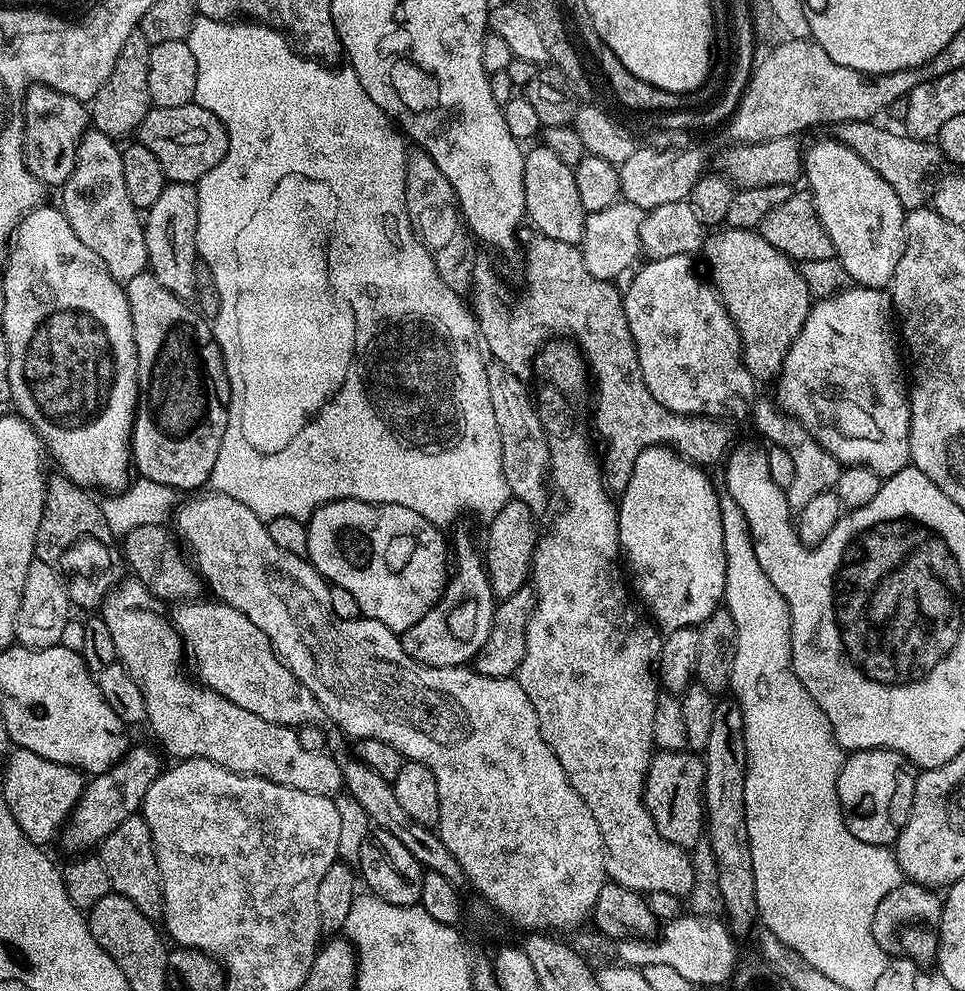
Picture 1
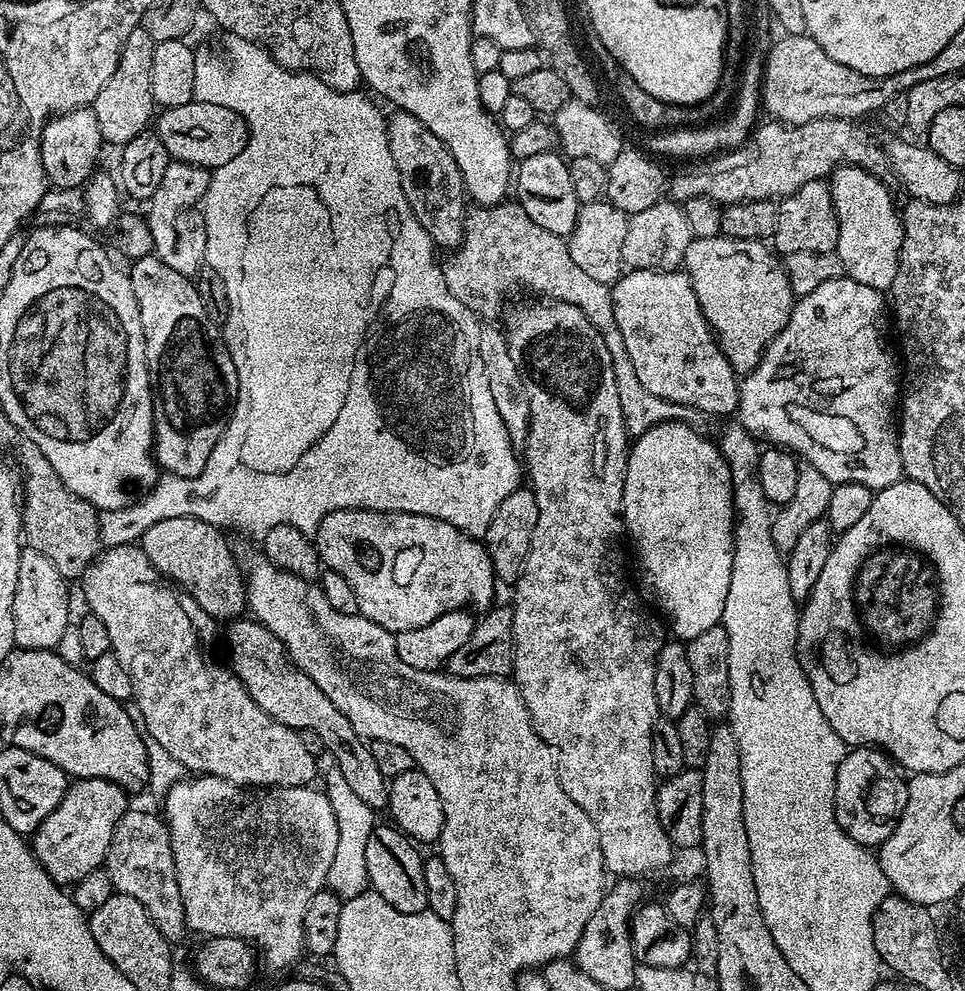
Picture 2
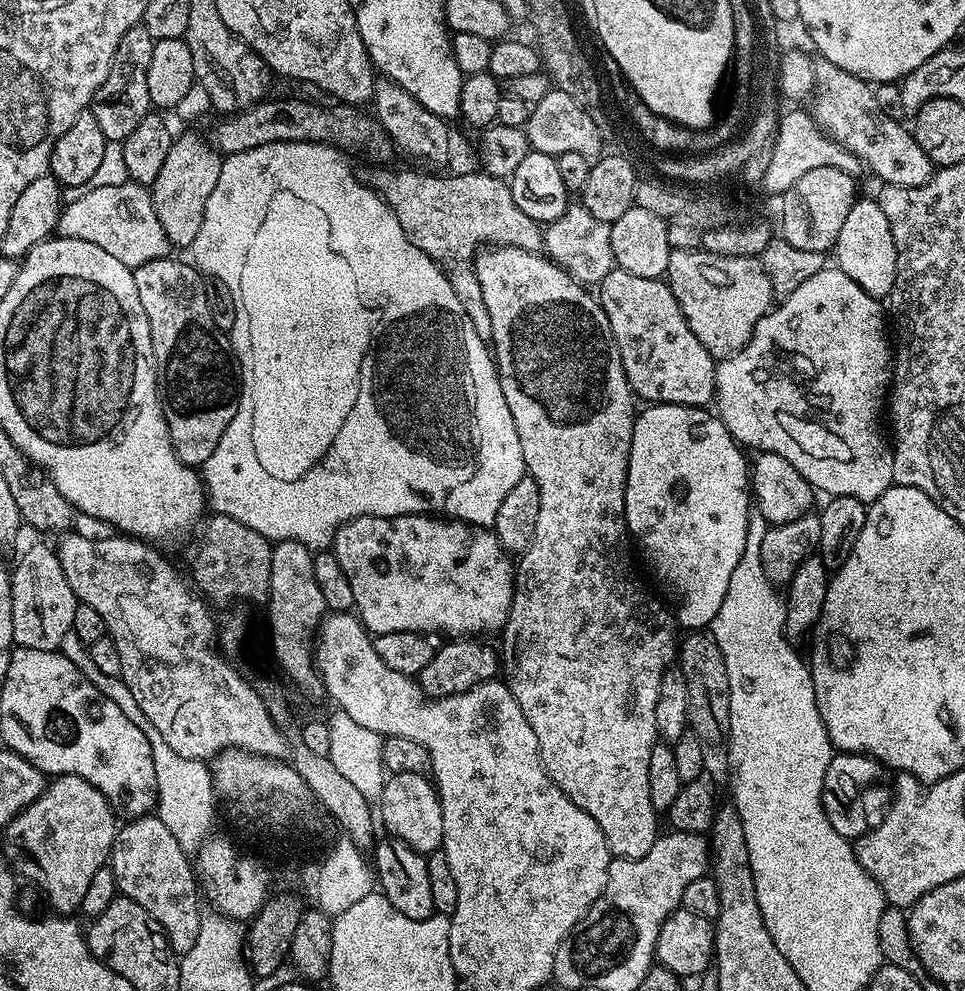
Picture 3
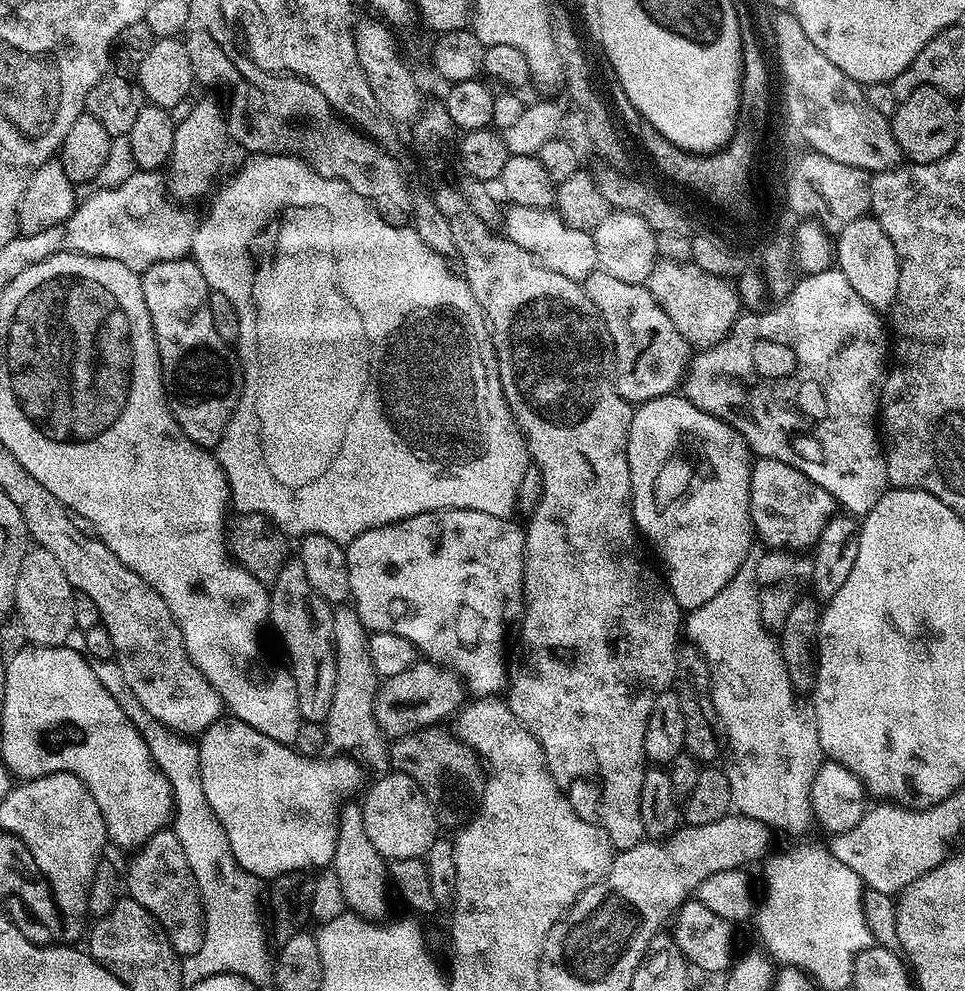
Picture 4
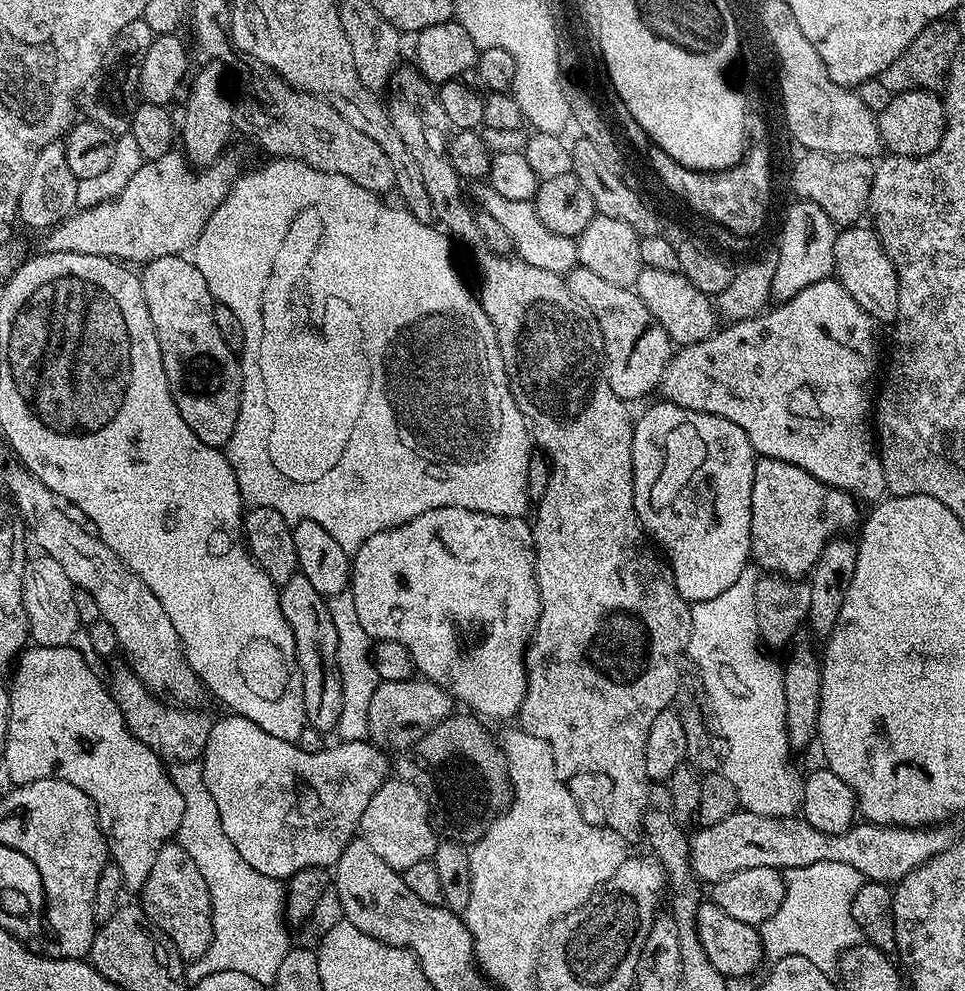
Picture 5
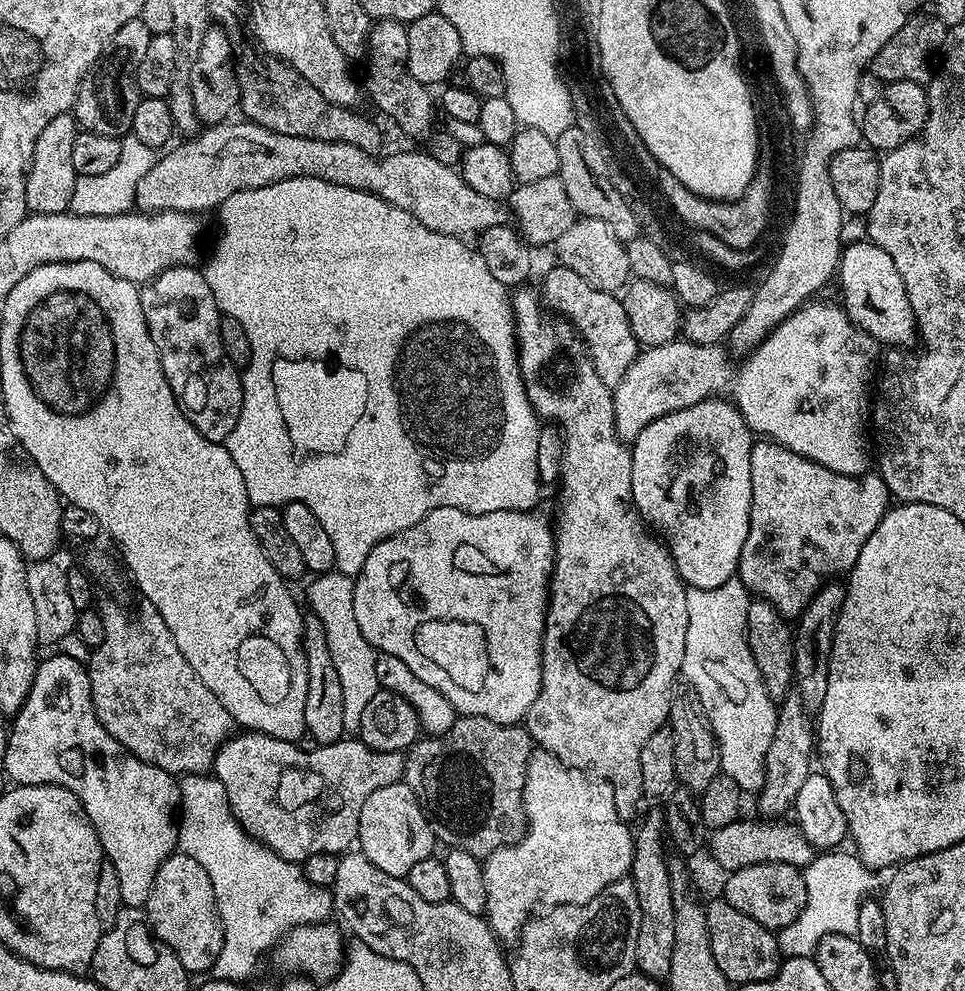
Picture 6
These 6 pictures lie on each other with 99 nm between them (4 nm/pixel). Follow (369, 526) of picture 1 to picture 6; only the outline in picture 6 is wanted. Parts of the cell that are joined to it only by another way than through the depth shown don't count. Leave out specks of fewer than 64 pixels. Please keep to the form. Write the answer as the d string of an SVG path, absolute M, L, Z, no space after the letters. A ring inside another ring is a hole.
M439 508L430 510L422 522L378 542L370 550L370 558L366 558L366 566L354 577L354 615L361 630L362 638L370 642L377 653L394 654L394 658L402 658L410 671L422 678L426 686L434 686L438 694L442 694L457 713L466 716L485 716L499 724L520 724L527 717L530 706L534 706L534 698L540 693L542 682L542 666L540 665L540 643L544 637L544 615L548 612L550 599L550 577L556 559L556 534L554 524L540 513L540 510L519 512L518 510L498 510L486 514L470 514L457 508Z

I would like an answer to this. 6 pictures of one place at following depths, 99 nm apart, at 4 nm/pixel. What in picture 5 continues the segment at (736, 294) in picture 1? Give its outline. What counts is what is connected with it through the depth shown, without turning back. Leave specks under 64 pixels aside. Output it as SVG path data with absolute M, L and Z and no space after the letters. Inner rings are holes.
M643 267L636 279L634 291L646 304L646 310L650 310L652 319L657 320L662 326L662 330L668 332L668 337L672 340L673 345L697 344L717 331L718 309L713 297L698 290L698 286L691 284L679 272Z

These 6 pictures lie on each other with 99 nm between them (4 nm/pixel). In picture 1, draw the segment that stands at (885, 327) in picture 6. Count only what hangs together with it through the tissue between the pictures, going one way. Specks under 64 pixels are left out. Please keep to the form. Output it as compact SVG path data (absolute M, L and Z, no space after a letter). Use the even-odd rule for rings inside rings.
M838 138L820 140L809 148L807 145L802 156L802 176L808 179L807 191L826 234L830 234L833 253L846 266L850 278L862 288L887 289L904 253L906 215L898 194L890 190L890 182L878 170L866 166Z

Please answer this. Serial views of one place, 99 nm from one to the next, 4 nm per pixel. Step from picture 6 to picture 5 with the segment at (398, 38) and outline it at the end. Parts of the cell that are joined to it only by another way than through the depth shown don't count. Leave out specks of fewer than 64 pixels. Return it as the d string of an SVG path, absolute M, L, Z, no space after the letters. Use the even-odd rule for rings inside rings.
M397 67L391 83L391 87L397 88L397 92L392 97L387 97L386 100L388 113L394 122L394 130L398 130L402 142L406 142L406 150L410 150L410 154L414 154L414 162L418 162L422 182L426 182L426 194L430 194L430 206L435 223L437 225L445 224L445 226L440 226L447 229L453 237L455 237L454 235L461 236L466 243L475 245L478 240L476 216L460 198L462 179L450 162L448 153L450 125L442 110L442 102L437 89L427 83L415 67L404 67Z

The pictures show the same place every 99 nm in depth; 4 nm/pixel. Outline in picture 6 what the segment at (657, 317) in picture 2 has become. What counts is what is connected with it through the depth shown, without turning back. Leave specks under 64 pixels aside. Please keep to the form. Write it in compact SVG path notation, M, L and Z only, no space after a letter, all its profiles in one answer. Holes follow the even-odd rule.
M553 266L545 274L542 299L553 313L563 316L576 327L602 382L615 390L638 355L638 343L635 334L630 330L623 299L619 295L590 286L590 282L586 282L586 278L579 274L574 274L574 270L559 266Z

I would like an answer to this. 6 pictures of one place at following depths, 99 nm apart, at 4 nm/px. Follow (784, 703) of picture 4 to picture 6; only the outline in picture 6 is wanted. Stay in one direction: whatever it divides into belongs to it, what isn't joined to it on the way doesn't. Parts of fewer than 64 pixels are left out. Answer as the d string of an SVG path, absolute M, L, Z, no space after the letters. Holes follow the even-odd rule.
M733 578L722 582L722 586L718 586L714 590L702 590L701 588L688 588L686 594L686 610L688 611L688 625L686 626L686 654L684 655L684 666L682 669L683 679L688 679L687 687L696 693L698 702L702 702L702 710L706 714L706 718L710 722L712 732L716 735L716 745L720 748L720 771L725 776L734 778L734 782L738 782L741 793L751 794L759 793L760 788L764 784L764 763L766 762L766 750L770 750L770 738L774 738L774 726L776 725L776 709L777 701L772 699L771 694L766 690L762 674L758 670L758 666L754 662L754 654L748 645L748 623L746 622L746 614L750 603L750 593L744 587L739 578Z

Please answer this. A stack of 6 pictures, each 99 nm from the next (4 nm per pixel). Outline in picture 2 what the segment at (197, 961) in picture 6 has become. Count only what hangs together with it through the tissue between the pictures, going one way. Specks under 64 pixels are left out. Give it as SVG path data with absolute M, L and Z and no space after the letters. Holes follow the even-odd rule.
M136 806L122 814L118 826L114 826L114 838L110 838L106 870L113 889L134 898L134 902L142 902L146 914L150 914L150 922L158 926L158 934L176 946L184 935L189 935L190 929L182 906L182 894L178 890L168 826L157 813L156 816Z

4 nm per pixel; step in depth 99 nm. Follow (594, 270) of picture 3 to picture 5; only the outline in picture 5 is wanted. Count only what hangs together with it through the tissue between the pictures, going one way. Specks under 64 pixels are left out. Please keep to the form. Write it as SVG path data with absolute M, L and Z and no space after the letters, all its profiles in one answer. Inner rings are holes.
M481 183L481 188L476 188L472 192L474 199L480 203L480 212L485 212L490 218L495 218L500 225L506 229L506 234L510 234L515 255L521 260L530 262L530 266L538 266L542 270L567 274L577 267L576 242L573 237L554 234L554 230L538 218L536 206L532 200L515 200L514 198L502 198L498 190L494 190L491 184Z

